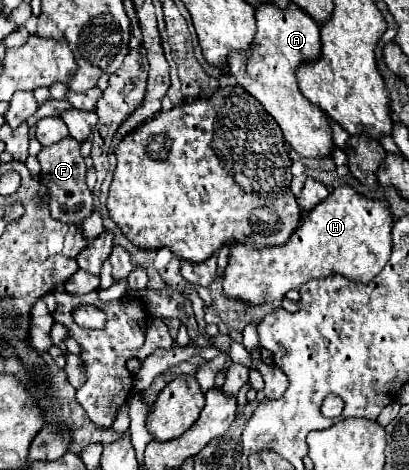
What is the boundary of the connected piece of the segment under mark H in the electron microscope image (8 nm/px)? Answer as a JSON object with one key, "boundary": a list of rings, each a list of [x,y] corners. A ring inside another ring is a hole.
{"boundary":[[[340,186],[306,216],[304,224],[282,248],[250,250],[242,244],[234,244],[222,278],[224,296],[246,306],[262,306],[282,300],[288,290],[300,288],[312,278],[340,274],[356,284],[366,284],[390,258],[390,230],[392,220],[386,202],[364,198],[350,186]]]}

